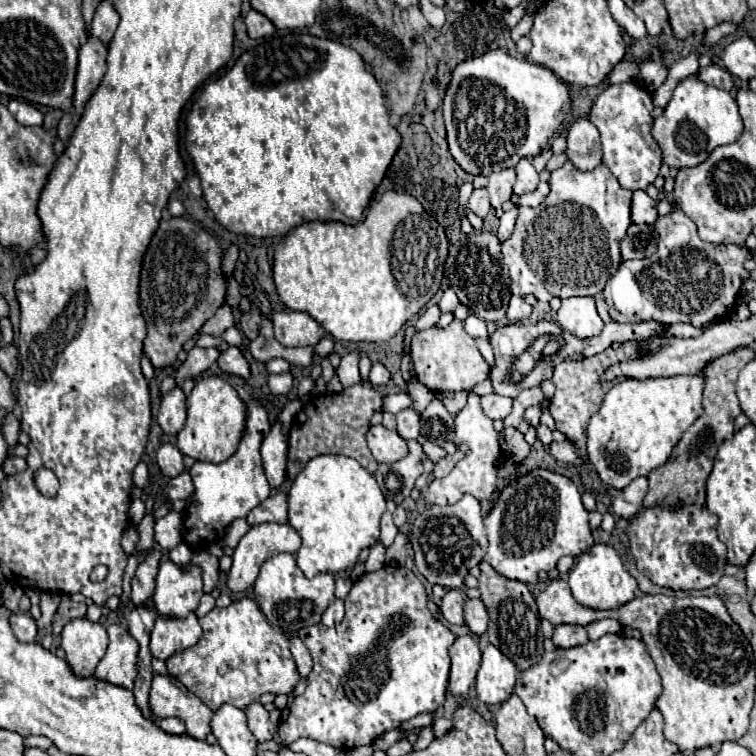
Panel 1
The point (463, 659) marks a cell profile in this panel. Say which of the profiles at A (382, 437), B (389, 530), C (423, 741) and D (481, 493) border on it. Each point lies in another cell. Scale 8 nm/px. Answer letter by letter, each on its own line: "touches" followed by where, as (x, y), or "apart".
A: apart
B: apart
C: apart
D: apart

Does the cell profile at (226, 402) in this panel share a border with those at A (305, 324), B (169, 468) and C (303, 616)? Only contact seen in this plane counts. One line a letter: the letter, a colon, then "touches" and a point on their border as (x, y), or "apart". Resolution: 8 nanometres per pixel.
A: apart
B: touches (178, 448)
C: apart

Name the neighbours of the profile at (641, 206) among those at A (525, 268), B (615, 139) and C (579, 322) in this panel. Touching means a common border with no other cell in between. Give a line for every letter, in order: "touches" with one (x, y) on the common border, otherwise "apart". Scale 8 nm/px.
A: touches (629, 207)
B: touches (639, 189)
C: apart

